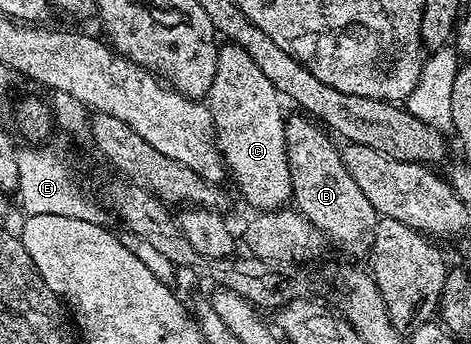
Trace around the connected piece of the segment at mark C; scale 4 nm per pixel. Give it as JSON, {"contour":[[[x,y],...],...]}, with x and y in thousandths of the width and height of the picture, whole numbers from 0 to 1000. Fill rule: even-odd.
{"contour":[[[499,131],[499,326],[461,326],[478,320],[473,308],[448,314],[448,334],[456,352],[456,410],[465,419],[465,439],[473,448],[480,491],[499,515],[516,576],[544,613],[588,610],[607,602],[620,584],[618,515],[609,474],[609,433],[605,430],[605,328],[597,299],[597,276],[554,198],[524,160],[510,134]]]}

